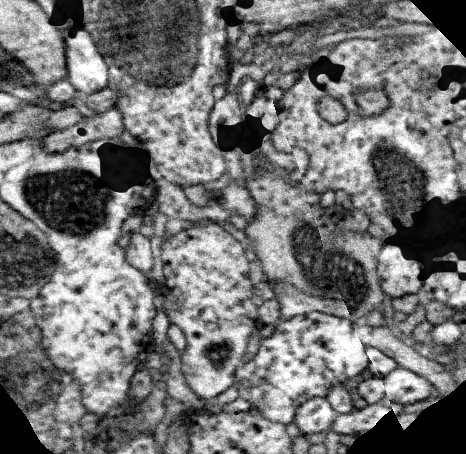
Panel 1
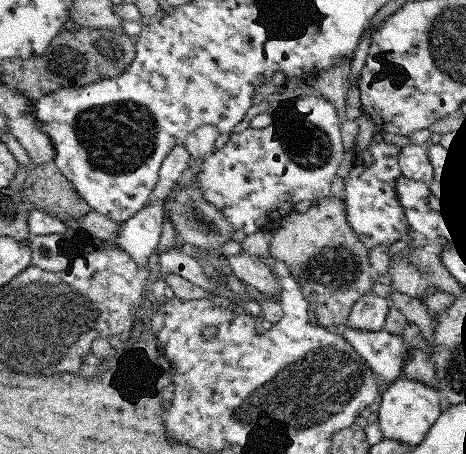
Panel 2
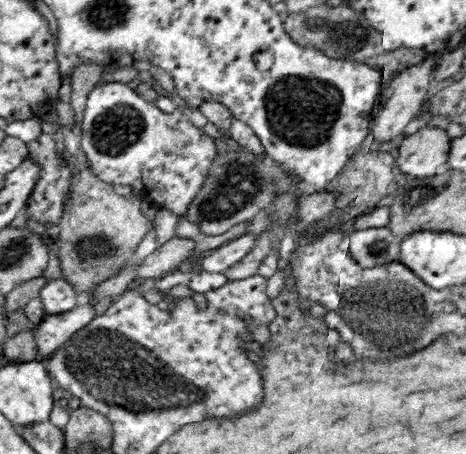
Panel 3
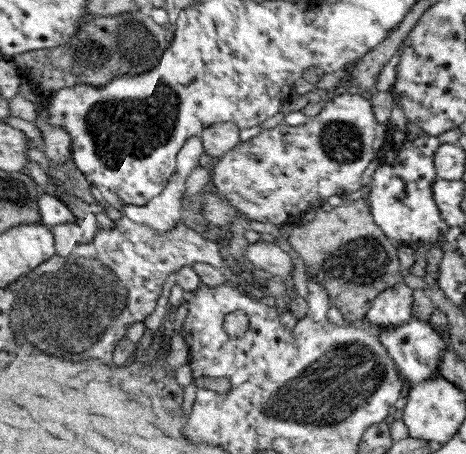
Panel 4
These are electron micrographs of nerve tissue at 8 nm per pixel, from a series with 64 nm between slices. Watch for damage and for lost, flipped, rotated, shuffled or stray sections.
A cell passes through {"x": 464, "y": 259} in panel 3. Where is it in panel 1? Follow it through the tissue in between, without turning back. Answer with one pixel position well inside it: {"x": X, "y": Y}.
{"x": 88, "y": 71}

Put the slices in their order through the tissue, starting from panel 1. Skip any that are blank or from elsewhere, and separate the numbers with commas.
1, 4, 2, 3

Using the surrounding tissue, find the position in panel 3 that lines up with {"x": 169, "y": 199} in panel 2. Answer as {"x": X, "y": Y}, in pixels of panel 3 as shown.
{"x": 254, "y": 177}

